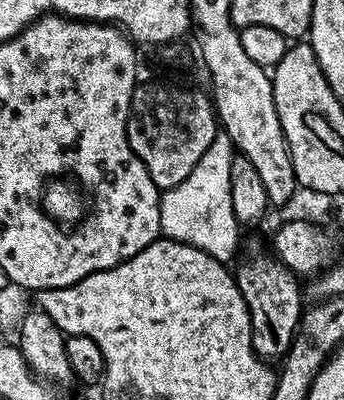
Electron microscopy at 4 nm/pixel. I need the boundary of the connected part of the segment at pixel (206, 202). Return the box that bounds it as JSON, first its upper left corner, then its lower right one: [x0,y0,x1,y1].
[160,132,240,264]

